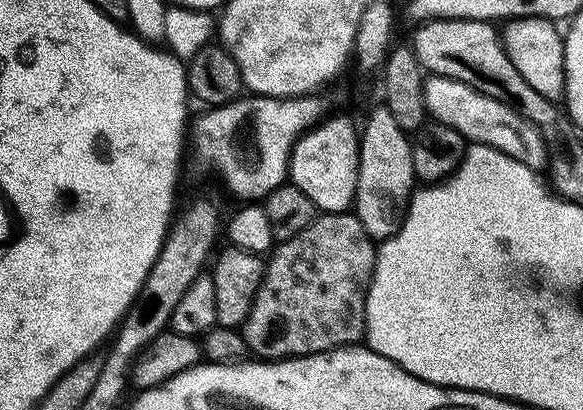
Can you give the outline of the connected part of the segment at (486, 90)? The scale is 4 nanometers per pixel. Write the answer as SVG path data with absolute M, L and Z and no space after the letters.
M432 20L423 23L414 36L412 49L421 67L430 76L443 76L469 88L475 88L488 98L503 100L519 110L540 104L539 96L528 86L524 74L516 70L499 29L493 23L476 20Z

